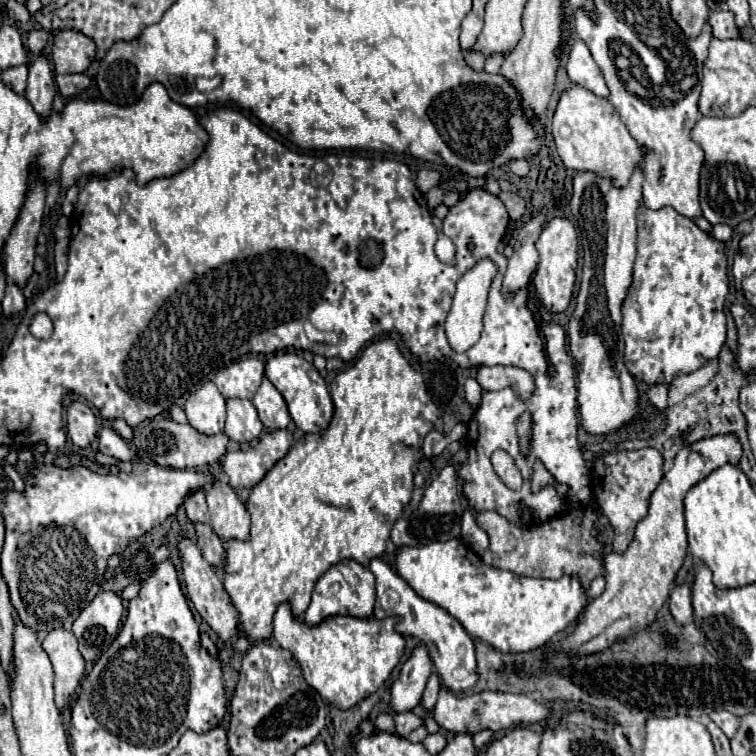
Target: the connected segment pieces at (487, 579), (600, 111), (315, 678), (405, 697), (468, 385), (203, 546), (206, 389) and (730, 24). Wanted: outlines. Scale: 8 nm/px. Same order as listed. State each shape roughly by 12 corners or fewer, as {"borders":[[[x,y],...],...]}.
{"borders":[[[458,538],[400,548],[416,594],[500,652],[576,622],[576,576],[516,576]],[[582,86],[552,120],[566,168],[630,182],[648,150],[614,106]],[[278,606],[274,638],[306,682],[348,710],[404,654],[398,616],[308,628]],[[426,646],[414,650],[392,686],[390,712],[420,704],[434,666]],[[476,378],[464,382],[466,400],[476,408],[482,388]],[[194,522],[204,558],[224,566],[224,542],[208,524]],[[206,382],[186,400],[188,422],[202,434],[224,430],[224,396]],[[710,12],[712,36],[718,40],[738,38],[730,12]]]}

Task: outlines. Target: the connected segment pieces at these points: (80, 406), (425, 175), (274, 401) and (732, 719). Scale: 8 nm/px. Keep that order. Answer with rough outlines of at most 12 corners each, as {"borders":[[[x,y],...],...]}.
{"borders":[[[82,400],[68,406],[66,428],[76,446],[98,434],[96,414]],[[422,168],[416,186],[426,194],[442,180],[440,170]],[[264,378],[252,404],[260,422],[286,428],[290,414],[282,394]],[[726,710],[708,714],[728,738],[738,730],[738,718]]]}

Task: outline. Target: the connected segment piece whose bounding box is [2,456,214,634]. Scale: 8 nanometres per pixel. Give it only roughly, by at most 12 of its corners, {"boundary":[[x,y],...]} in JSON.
{"boundary":[[36,466],[8,488],[2,574],[32,630],[70,628],[108,558],[208,472]]}

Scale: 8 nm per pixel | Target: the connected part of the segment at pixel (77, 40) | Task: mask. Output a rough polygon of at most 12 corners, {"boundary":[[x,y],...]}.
{"boundary":[[60,30],[52,46],[56,74],[86,72],[96,44]]}

